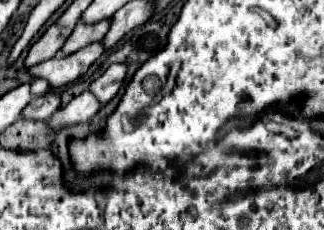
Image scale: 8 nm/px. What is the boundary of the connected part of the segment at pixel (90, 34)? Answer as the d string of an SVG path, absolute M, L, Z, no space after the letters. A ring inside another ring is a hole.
M104 18L96 24L78 24L70 36L70 40L66 40L64 48L62 48L62 54L74 54L78 52L80 48L84 48L86 44L92 44L94 40L102 40L106 36L106 32L110 30L110 24L112 24L112 18Z

